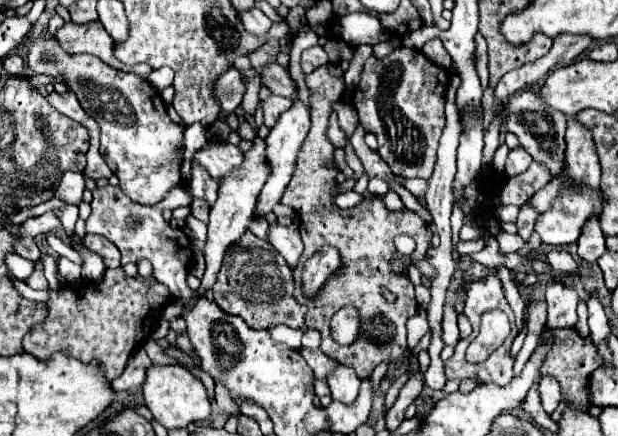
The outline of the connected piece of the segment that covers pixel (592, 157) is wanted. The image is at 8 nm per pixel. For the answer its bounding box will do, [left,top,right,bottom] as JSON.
[565,118,601,188]

